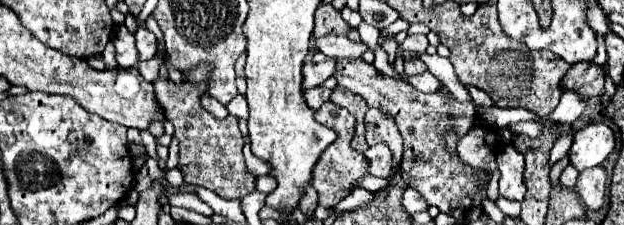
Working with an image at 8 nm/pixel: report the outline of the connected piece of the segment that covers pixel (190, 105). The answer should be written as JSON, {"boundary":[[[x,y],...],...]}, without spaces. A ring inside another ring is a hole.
{"boundary":[[[185,87],[181,89],[183,97],[159,99],[163,105],[165,117],[175,127],[175,137],[179,139],[179,171],[185,177],[185,183],[201,185],[221,195],[223,199],[243,199],[247,193],[255,189],[255,177],[247,171],[243,159],[243,135],[237,127],[237,117],[227,117],[223,121],[209,115],[199,105],[199,97],[203,95],[201,87]]]}

